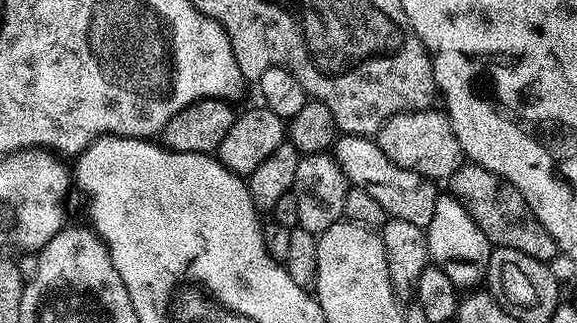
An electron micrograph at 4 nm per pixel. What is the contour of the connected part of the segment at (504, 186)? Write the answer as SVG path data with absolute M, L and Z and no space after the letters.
M465 162L451 176L449 187L450 195L463 203L473 222L477 222L477 226L485 234L485 238L489 238L492 246L521 250L521 254L529 254L529 258L544 262L554 261L554 256L560 255L553 234L549 234L549 230L545 230L545 226L537 222L525 198L521 198L521 194L508 180L485 170L480 164Z

